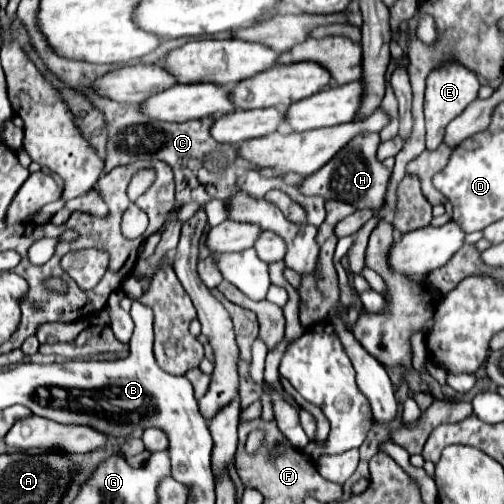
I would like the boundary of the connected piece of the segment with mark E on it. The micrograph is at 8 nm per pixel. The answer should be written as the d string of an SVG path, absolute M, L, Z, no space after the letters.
M451 63L447 67L441 67L427 79L427 91L425 91L425 123L427 123L427 149L437 149L445 139L445 127L463 113L463 109L477 99L479 91L479 79L473 71Z

